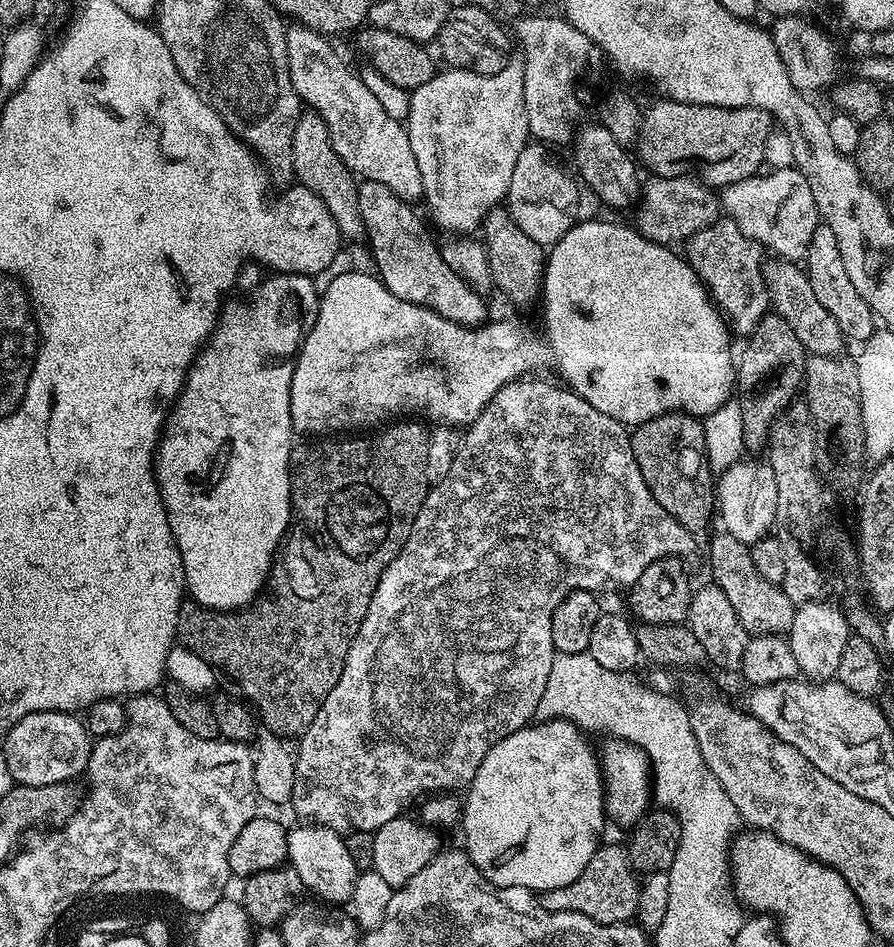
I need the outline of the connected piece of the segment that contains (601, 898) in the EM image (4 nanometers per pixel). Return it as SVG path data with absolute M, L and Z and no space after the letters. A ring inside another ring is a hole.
M601 843L594 858L586 862L586 870L565 888L555 888L539 893L540 905L551 912L580 912L599 924L626 924L640 911L642 880L628 860L628 850L623 843Z

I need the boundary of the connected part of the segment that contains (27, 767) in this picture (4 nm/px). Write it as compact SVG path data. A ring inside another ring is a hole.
M31 712L2 737L2 750L16 784L50 786L75 781L76 775L87 769L93 743L89 729L79 715L71 712Z

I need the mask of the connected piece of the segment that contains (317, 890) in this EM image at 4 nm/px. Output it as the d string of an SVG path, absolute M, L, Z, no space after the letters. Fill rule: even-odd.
M304 822L299 826L301 828L292 828L288 833L287 859L290 867L298 870L298 878L302 878L305 889L316 895L313 897L333 906L351 901L358 870L354 866L354 858L350 858L350 850L346 850L344 836L332 828L322 827L321 824Z

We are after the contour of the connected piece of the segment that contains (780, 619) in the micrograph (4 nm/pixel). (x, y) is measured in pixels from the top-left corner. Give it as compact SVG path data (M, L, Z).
M721 531L719 535L713 538L712 545L708 548L708 564L712 567L711 583L718 585L726 598L730 598L734 614L738 614L738 622L742 622L749 637L762 634L784 636L794 621L797 605L786 598L784 589L779 584L766 582L766 578L758 574L749 545L738 542L738 538L726 531Z

